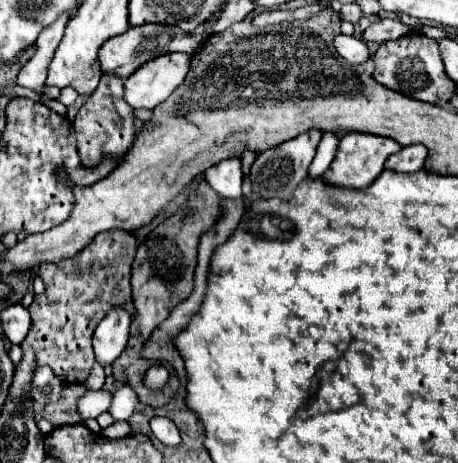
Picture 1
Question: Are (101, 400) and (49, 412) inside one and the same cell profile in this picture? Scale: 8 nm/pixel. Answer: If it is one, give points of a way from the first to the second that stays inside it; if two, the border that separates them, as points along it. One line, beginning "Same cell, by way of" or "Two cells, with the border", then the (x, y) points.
Two cells, with the border (85, 420), (78, 411), (78, 401), (80, 401), (80, 398), (82, 398), (89, 390)

